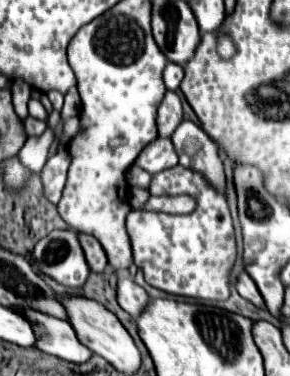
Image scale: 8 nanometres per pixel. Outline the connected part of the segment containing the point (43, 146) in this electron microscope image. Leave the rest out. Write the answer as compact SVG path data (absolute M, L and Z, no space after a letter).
M47 128L41 136L28 138L18 153L21 163L35 173L40 174L48 159L49 147L54 139L51 131Z

